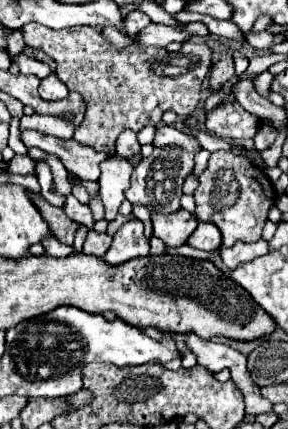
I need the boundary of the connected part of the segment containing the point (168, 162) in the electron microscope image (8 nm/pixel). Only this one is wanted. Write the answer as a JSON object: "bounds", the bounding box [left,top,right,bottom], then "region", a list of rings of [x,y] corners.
{"bounds":[125,146,195,212],"region":[[[177,146],[153,148],[153,152],[135,166],[131,174],[131,186],[125,190],[125,196],[129,202],[139,202],[151,212],[177,212],[181,208],[179,200],[183,196],[183,182],[193,172],[193,166],[195,154],[181,152]]]}

